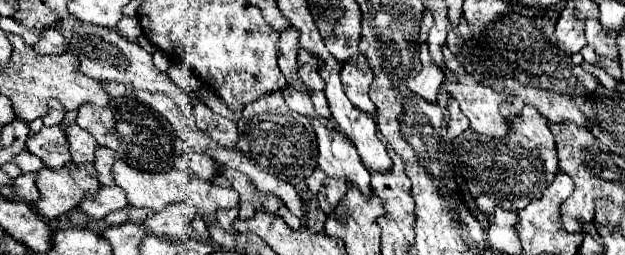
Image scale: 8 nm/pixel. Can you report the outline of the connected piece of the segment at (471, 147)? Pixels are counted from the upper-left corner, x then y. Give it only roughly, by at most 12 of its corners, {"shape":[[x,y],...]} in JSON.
{"shape":[[533,106],[503,138],[465,130],[453,154],[479,210],[525,208],[559,170]]}

